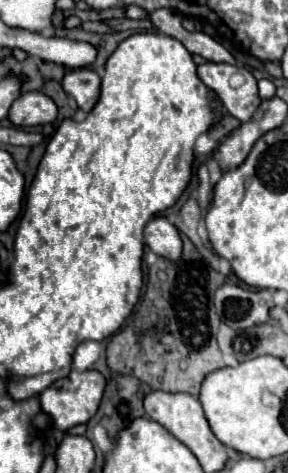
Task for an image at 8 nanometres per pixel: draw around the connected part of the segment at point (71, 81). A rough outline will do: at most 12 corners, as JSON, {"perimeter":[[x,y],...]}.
{"perimeter":[[72,70],[62,88],[84,112],[100,98],[100,76]]}

